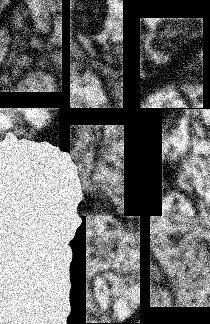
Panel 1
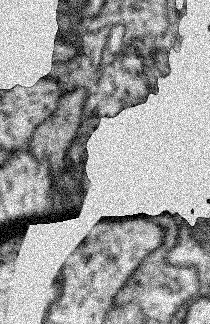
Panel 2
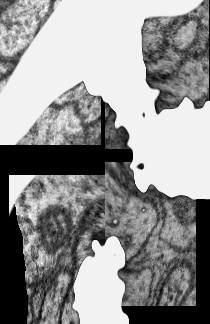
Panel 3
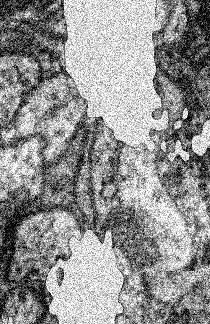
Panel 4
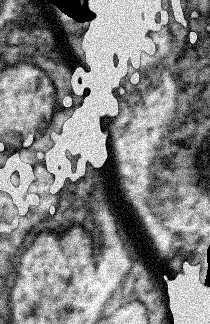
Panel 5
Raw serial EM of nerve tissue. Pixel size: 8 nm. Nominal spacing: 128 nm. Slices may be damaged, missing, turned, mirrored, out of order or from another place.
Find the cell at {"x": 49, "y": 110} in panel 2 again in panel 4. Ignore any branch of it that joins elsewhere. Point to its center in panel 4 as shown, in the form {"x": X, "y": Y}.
{"x": 2, "y": 83}

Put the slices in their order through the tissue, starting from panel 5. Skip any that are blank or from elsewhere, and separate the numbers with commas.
5, 4, 1, 3, 2

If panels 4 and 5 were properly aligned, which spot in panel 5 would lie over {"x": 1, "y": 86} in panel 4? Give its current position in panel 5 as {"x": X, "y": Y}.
{"x": 20, "y": 115}

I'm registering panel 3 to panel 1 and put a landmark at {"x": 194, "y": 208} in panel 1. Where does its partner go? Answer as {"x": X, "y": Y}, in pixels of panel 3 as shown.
{"x": 168, "y": 281}

